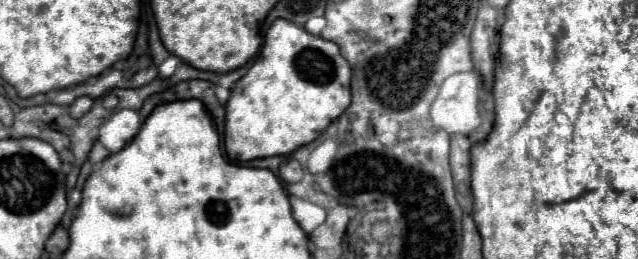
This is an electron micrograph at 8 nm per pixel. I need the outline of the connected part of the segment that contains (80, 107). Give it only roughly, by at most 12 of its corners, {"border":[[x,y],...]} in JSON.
{"border":[[82,96],[70,104],[70,116],[80,118],[92,108],[92,98]]}

